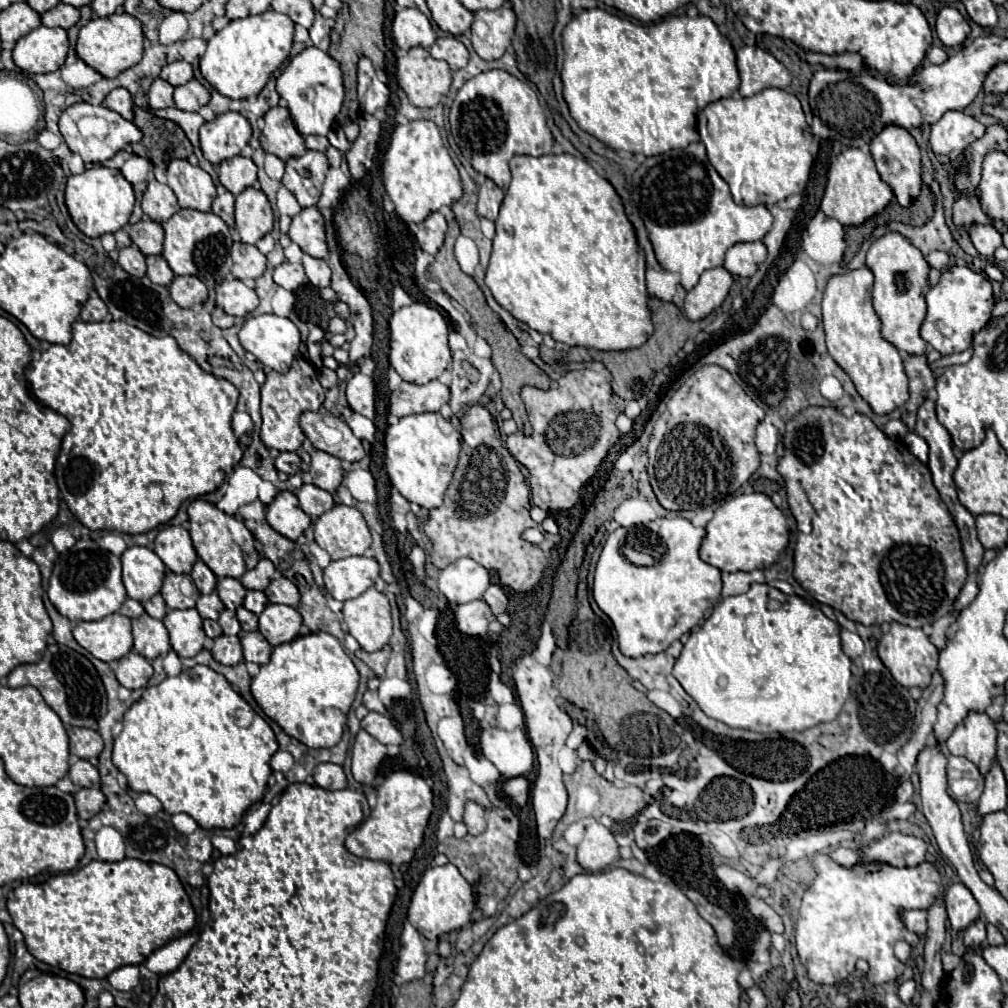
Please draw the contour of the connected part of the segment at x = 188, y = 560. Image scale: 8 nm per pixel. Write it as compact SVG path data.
M167 525L155 537L155 553L173 573L189 573L197 561L189 531L183 527Z

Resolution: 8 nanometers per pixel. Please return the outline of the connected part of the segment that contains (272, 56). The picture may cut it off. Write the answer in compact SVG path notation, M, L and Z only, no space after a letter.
M269 9L261 15L235 19L225 29L217 31L207 43L207 51L199 61L199 69L205 81L221 95L229 99L253 97L265 87L269 75L289 57L291 43L293 21L287 15Z

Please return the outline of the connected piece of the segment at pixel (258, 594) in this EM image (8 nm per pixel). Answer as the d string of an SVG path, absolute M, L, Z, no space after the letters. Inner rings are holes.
M247 591L245 603L243 603L243 607L247 611L251 611L255 615L261 615L261 611L265 609L265 605L267 605L267 597L265 597L263 591Z

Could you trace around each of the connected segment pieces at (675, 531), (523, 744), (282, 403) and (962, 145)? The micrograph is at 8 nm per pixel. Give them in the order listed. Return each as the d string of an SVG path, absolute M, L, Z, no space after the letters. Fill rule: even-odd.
M683 517L655 519L663 523L655 529L619 527L607 535L601 557L595 569L593 599L599 609L609 615L615 625L619 649L625 657L643 657L647 653L661 653L683 633L689 633L705 615L705 611L721 595L721 573L699 559L699 545L705 537L705 529L693 527ZM649 551L655 559L653 565L645 559L645 565L629 561L627 553Z
M489 729L481 735L483 755L499 769L503 779L521 777L533 767L533 749L525 729L515 729L511 733Z
M295 357L291 363L291 369L287 373L267 373L267 381L261 387L261 441L269 449L277 451L297 451L305 439L301 427L299 427L299 415L303 411L317 411L323 405L325 391L317 379L317 369L305 361L303 357Z
M947 111L937 123L931 125L929 145L941 163L957 161L963 151L983 137L985 127L961 111Z

